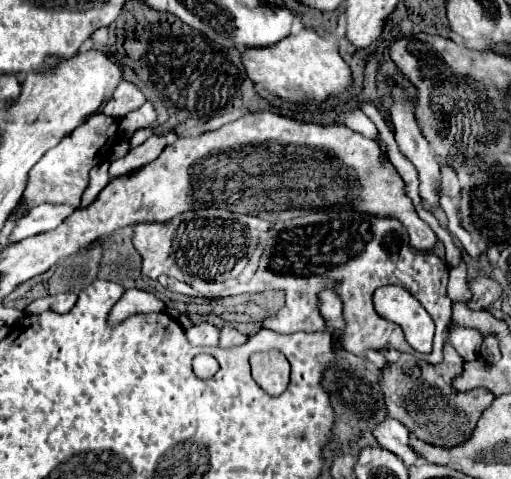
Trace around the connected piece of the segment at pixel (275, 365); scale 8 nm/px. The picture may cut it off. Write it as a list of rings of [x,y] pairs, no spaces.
[[[280,351],[254,353],[249,359],[254,381],[268,393],[280,395],[290,381],[290,364]]]

